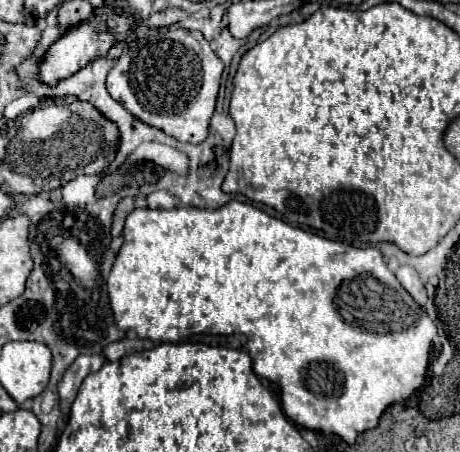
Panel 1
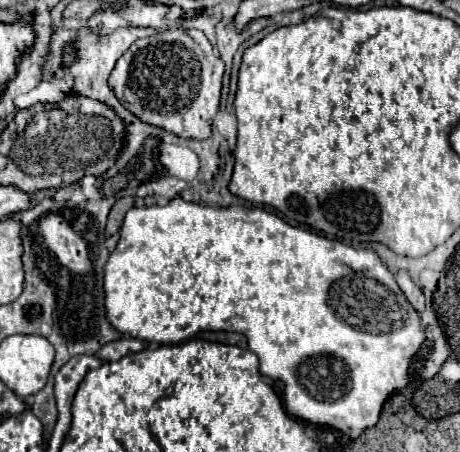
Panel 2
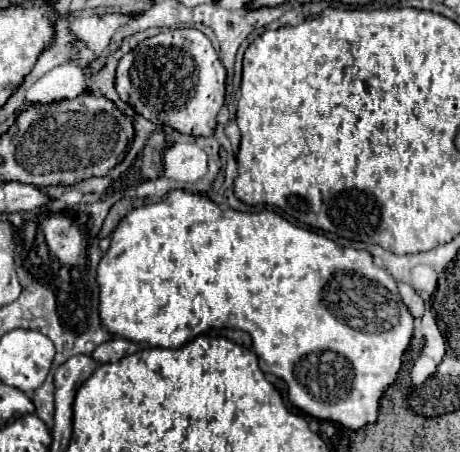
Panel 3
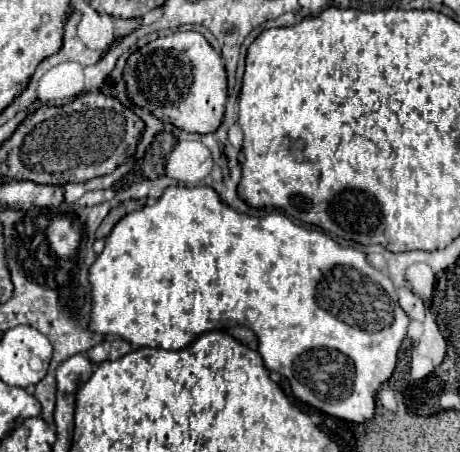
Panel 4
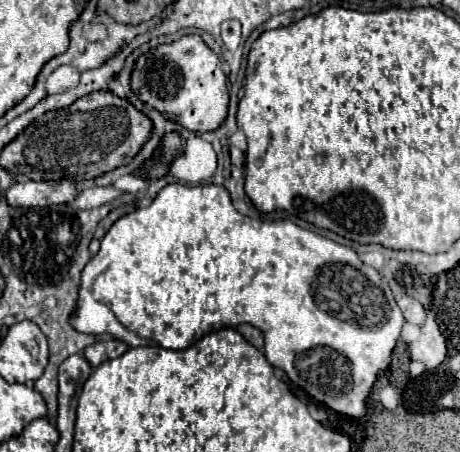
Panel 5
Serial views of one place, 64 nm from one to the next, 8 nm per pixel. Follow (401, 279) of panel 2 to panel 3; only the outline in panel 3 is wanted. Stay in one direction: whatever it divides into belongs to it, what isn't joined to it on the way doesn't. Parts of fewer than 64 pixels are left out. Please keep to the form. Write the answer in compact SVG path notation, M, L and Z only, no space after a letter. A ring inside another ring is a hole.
M400 282L398 284L398 292L402 296L402 302L410 310L410 314L414 318L422 318L422 314L424 314L424 300L414 292L414 288L408 286L408 284L404 284L404 282Z

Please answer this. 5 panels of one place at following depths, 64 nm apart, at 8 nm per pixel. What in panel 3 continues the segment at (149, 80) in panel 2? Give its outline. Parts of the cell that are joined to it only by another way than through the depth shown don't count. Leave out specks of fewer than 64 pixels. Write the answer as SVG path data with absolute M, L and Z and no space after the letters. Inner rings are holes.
M168 30L140 42L118 64L116 90L138 114L154 124L166 124L182 134L212 136L216 116L224 106L226 70L200 30Z

